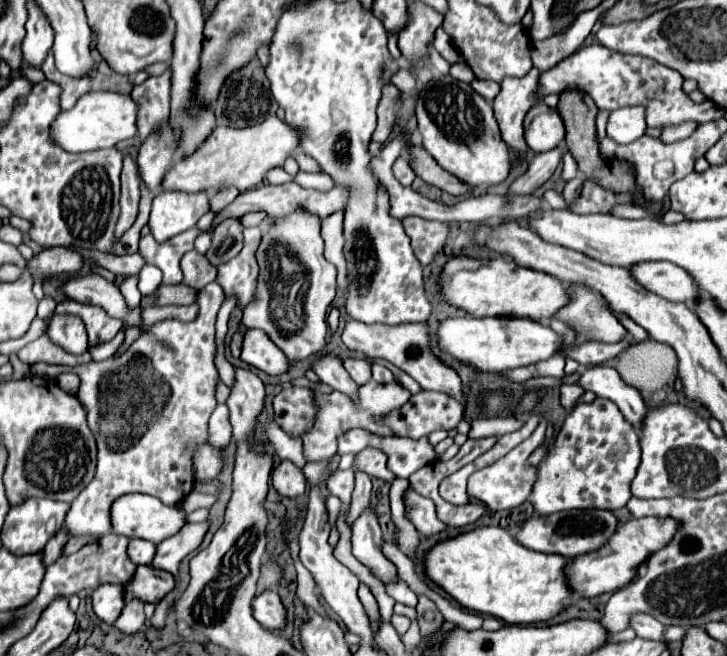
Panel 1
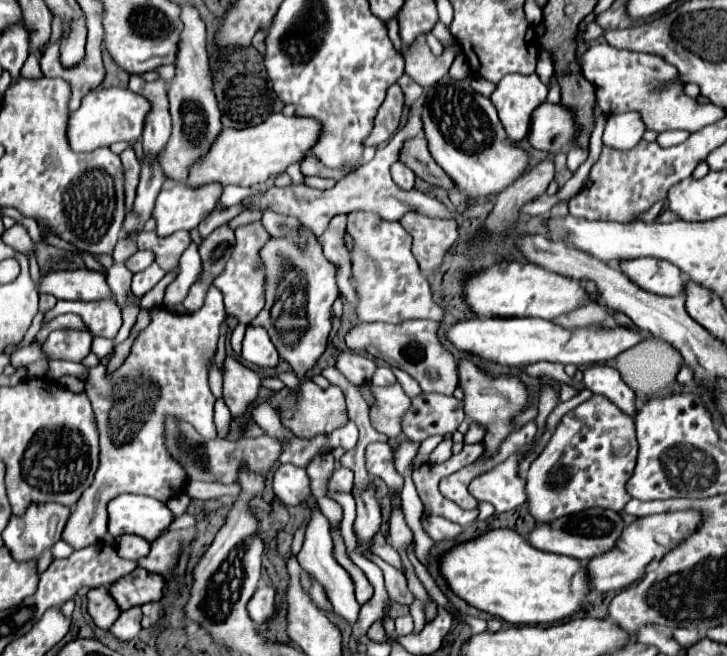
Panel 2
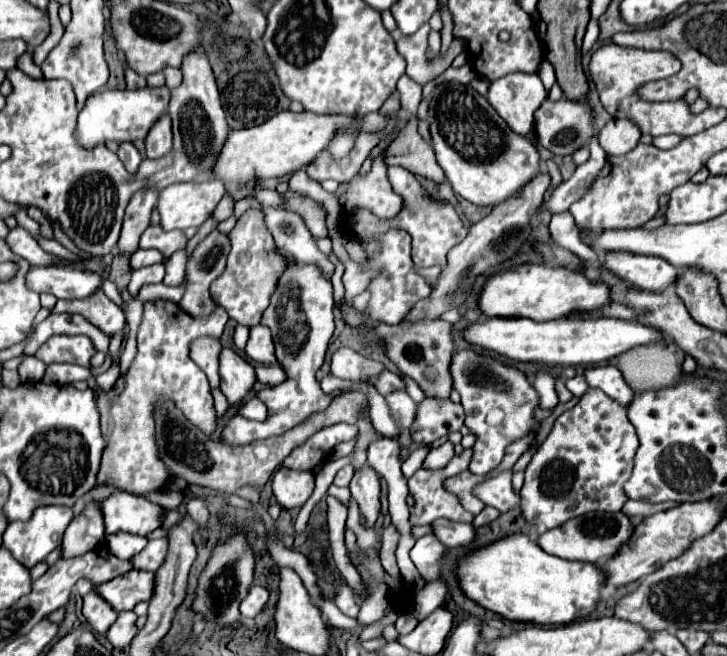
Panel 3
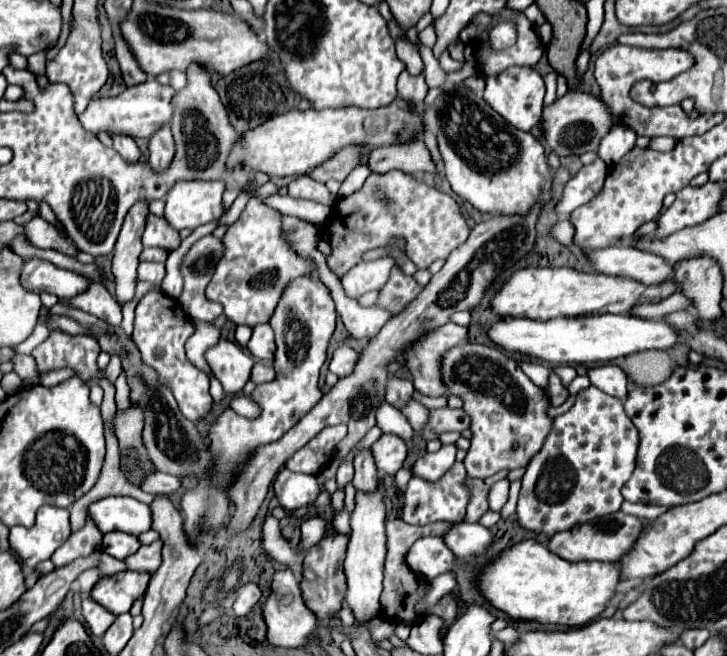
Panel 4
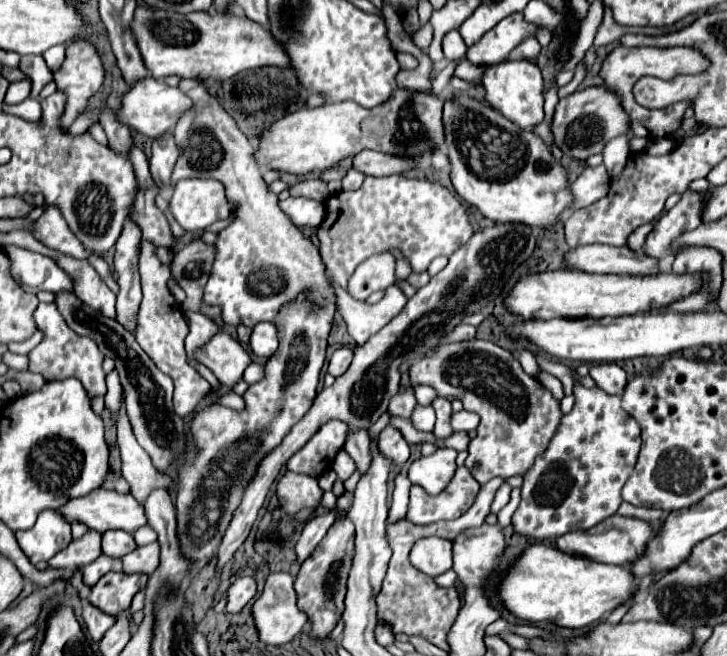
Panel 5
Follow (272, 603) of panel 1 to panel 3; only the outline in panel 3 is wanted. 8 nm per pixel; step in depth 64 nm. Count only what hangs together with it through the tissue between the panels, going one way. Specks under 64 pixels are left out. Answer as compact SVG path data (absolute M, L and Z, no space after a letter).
M252 586L250 596L246 596L246 600L242 602L242 616L244 618L256 618L264 610L268 598L270 598L270 592L266 588Z

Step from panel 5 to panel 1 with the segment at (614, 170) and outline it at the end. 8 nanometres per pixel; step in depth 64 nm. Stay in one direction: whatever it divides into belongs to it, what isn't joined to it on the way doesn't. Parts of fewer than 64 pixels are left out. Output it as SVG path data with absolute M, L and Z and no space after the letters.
M626 106L618 108L608 118L608 136L620 144L630 144L646 132L646 108Z

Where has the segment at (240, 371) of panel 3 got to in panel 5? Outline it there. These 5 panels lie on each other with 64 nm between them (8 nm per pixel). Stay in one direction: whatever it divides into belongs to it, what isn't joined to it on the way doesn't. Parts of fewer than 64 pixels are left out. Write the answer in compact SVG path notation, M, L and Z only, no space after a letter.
M218 332L218 336L214 336L214 340L206 344L206 348L198 350L198 362L208 366L222 382L222 386L232 390L242 380L242 374L252 358L238 344L238 340L230 338L224 332Z

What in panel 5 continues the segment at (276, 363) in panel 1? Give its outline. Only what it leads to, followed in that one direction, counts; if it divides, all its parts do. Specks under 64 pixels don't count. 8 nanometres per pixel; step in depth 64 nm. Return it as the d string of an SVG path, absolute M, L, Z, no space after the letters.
M262 322L254 326L254 332L250 336L250 348L260 358L270 358L278 348L278 336L272 322Z

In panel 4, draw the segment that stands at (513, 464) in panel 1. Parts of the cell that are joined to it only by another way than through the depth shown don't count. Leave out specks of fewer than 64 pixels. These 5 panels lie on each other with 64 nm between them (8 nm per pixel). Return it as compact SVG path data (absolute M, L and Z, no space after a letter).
M502 478L492 484L492 488L488 492L488 506L490 506L490 510L500 512L506 502L508 502L508 478Z

